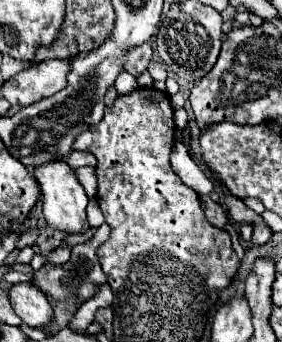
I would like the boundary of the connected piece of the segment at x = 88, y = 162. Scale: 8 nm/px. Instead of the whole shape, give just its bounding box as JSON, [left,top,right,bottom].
[67,150,97,168]

